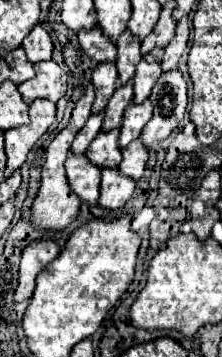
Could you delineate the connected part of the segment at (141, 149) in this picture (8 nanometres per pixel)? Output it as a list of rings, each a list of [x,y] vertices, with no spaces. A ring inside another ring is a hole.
[[[134,140],[134,144],[128,144],[126,148],[122,148],[122,156],[124,158],[122,158],[118,170],[122,174],[138,180],[148,162],[148,148],[142,144],[142,140]]]

